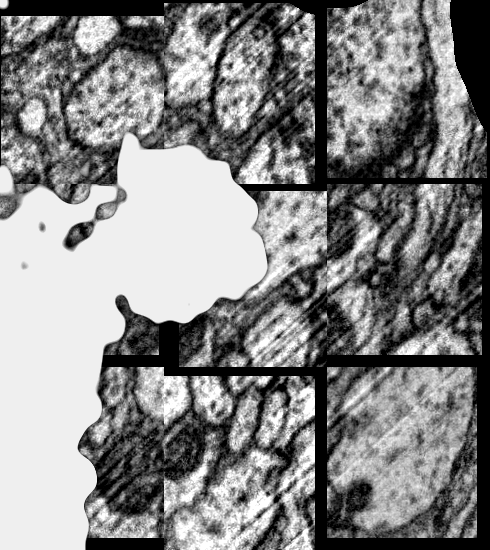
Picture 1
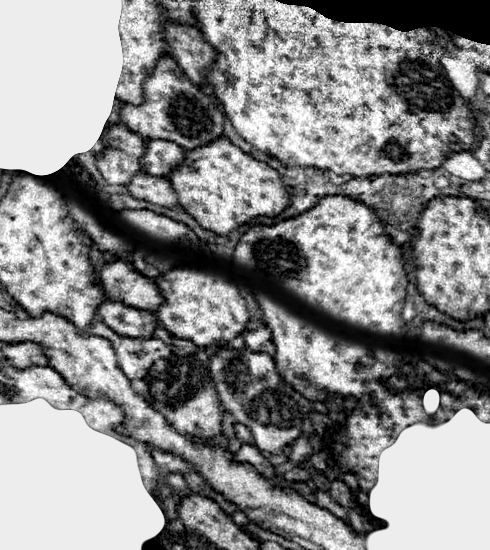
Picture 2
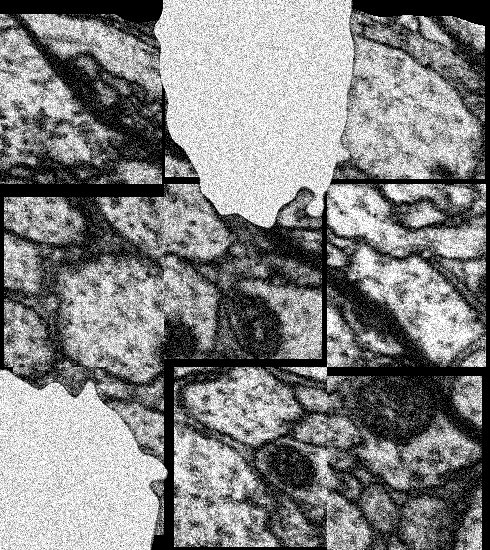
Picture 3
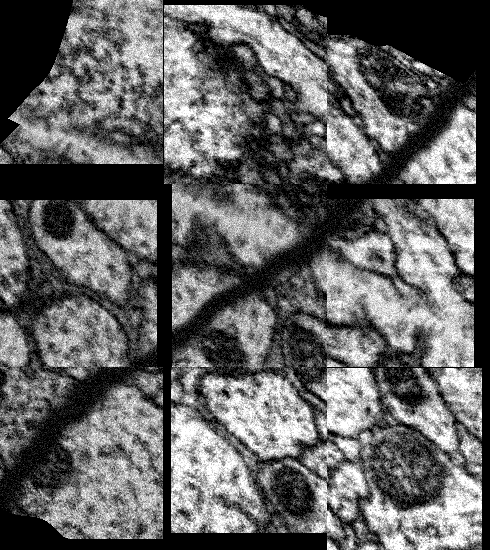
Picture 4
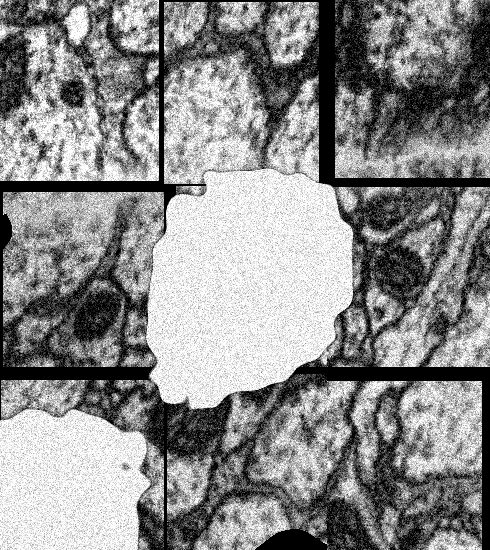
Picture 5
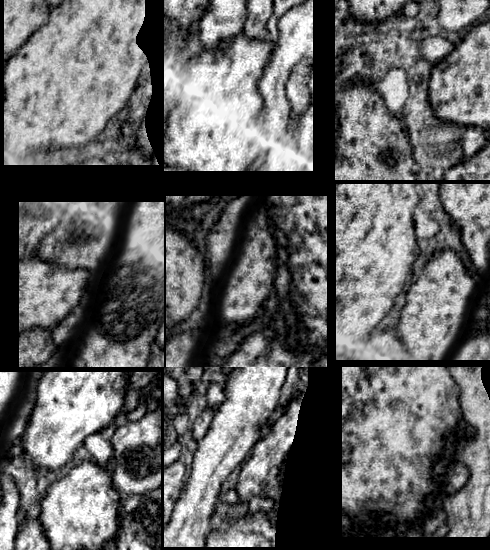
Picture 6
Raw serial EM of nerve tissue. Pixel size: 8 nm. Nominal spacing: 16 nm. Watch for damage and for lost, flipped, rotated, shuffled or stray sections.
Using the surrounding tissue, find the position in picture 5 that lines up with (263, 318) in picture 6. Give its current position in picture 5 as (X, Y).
(312, 64)

